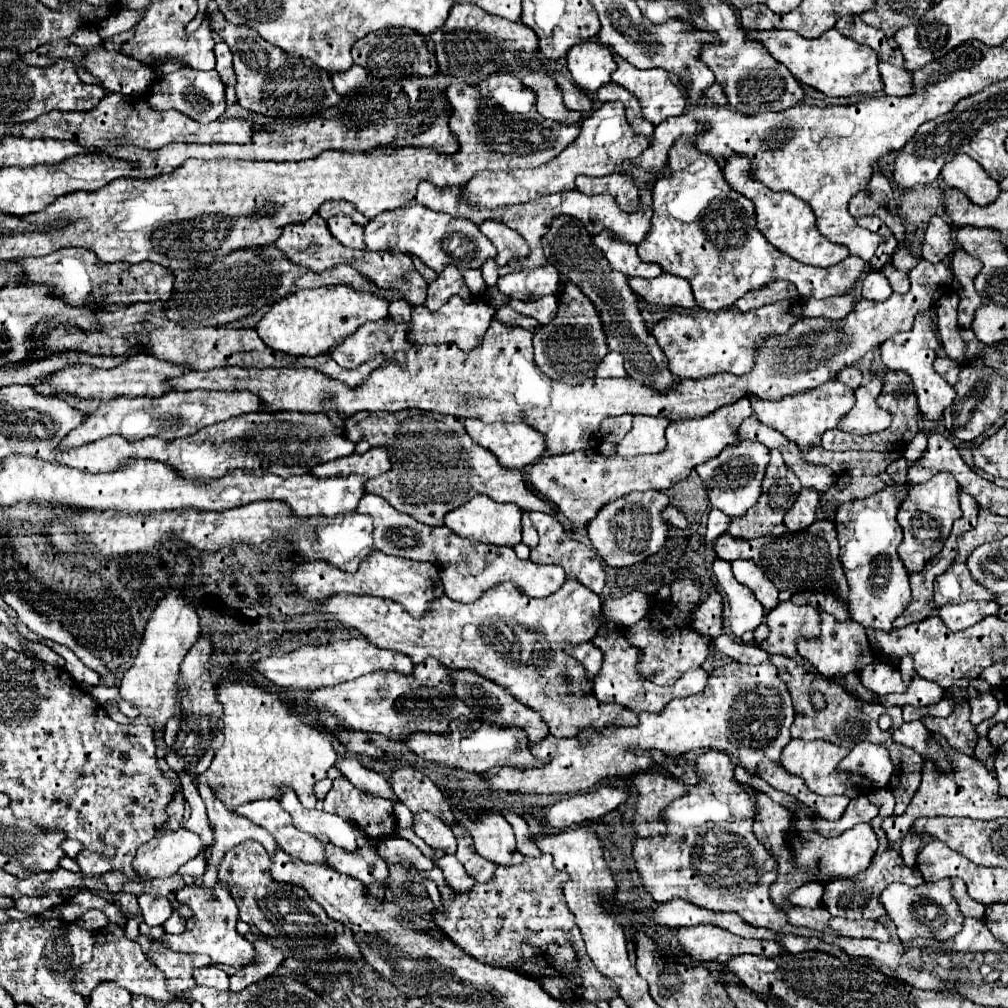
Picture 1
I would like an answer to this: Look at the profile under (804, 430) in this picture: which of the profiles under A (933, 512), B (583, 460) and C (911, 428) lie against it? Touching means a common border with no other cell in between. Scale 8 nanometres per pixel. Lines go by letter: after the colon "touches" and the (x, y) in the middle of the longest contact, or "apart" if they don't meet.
A: apart
B: touches (751, 404)
C: touches (825, 431)

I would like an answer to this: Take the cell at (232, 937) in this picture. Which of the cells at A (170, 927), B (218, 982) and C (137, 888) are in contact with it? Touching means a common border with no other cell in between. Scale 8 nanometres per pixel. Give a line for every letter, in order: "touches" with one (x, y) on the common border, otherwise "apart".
A: touches (174, 934)
B: touches (219, 966)
C: touches (180, 889)

